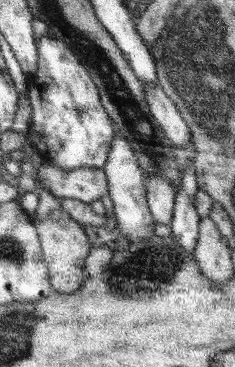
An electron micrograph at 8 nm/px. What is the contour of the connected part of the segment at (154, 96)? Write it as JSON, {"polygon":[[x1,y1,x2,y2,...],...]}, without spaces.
{"polygon":[[146,82,142,84,148,109,151,110,151,114,162,128,164,135,171,138,172,143,187,149,187,145,192,142,192,135,176,104,164,93,158,82,154,85]]}

